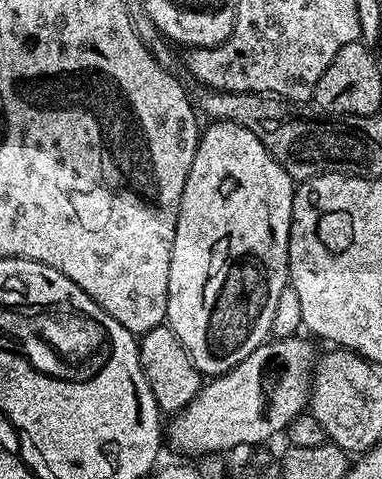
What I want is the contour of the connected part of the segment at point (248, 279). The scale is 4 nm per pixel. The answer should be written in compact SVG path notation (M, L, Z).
M212 121L211 126L202 131L199 136L199 147L195 153L193 160L193 168L189 168L189 180L185 180L185 192L181 192L181 208L177 216L177 232L173 236L173 256L169 260L169 296L167 297L167 321L166 325L170 326L171 331L177 336L177 340L181 340L181 344L189 352L189 356L193 360L193 364L199 369L199 373L204 376L214 376L224 374L233 369L237 364L241 364L241 360L245 360L249 356L249 352L253 352L264 342L272 337L271 325L273 324L273 316L277 316L277 300L281 300L281 292L289 284L289 232L291 231L291 217L293 216L293 196L297 185L296 179L289 176L289 172L285 172L285 168L281 168L281 164L277 164L277 160L273 160L273 156L265 148L265 144L256 134L249 128L245 128L236 122L217 122Z

